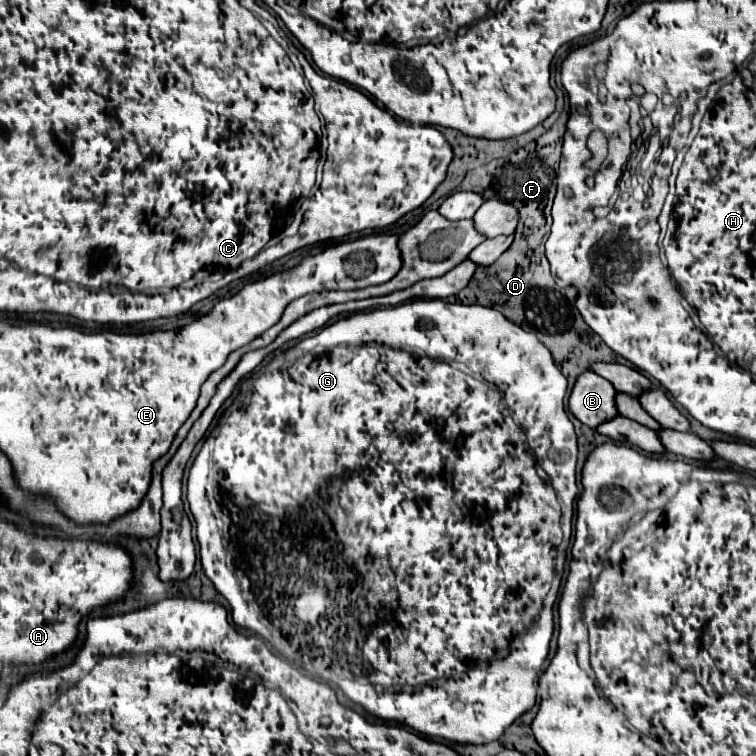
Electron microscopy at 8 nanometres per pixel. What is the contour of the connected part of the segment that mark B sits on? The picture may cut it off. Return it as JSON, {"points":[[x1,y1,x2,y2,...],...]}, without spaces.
{"points":[[585,371,585,373,581,373,579,377,577,377,577,381,575,381,575,387,573,387,573,391,571,391,571,397,569,397,569,411,581,421,581,423,585,423,585,425,589,425,589,427,597,427,597,425,601,425,603,421,607,421,607,419,613,419,615,415,617,415,617,409,615,409,615,403,613,403,613,399,615,399,615,389,611,387,611,383,607,381,607,379,601,379,597,373,593,373,593,371]]}

